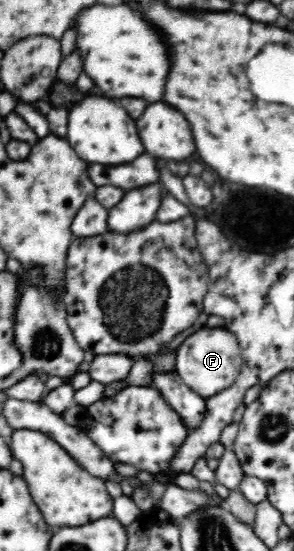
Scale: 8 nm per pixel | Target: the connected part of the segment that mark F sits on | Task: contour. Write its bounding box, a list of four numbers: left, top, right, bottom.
[174,325,242,399]

